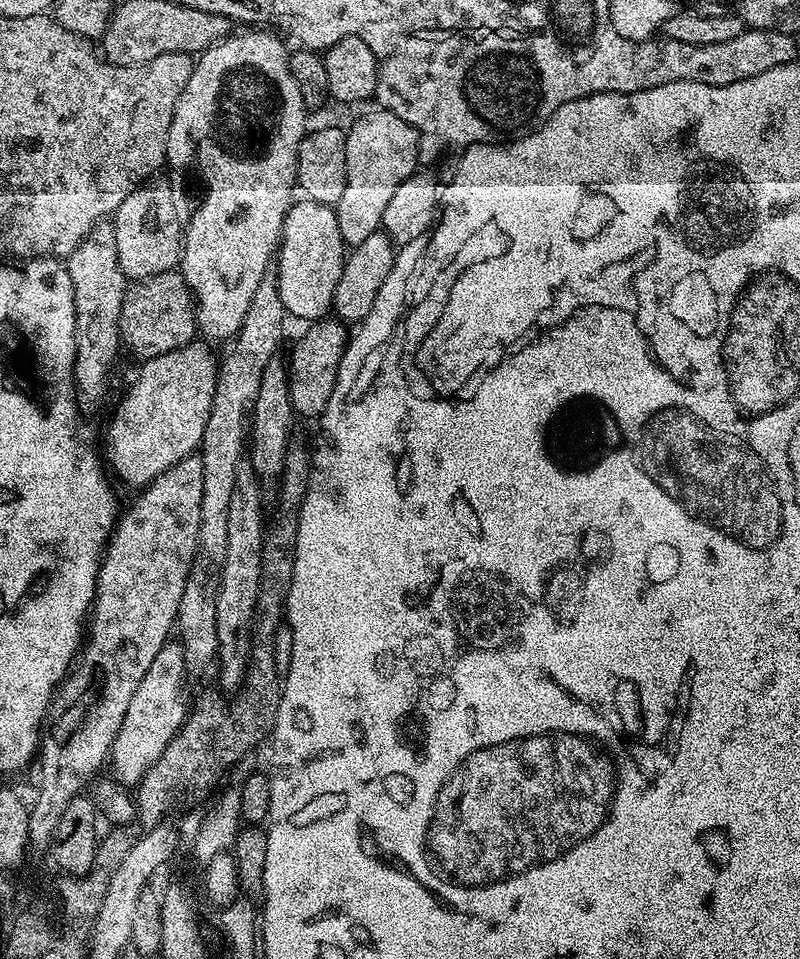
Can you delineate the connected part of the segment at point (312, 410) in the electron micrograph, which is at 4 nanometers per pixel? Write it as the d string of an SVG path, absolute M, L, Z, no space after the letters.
M325 318L309 323L300 336L300 341L292 348L292 357L287 357L288 389L292 399L292 411L304 416L323 416L330 394L336 385L336 375L340 369L340 359L348 347L350 332L341 321Z

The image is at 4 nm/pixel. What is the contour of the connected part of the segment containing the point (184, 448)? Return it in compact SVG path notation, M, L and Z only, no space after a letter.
M193 342L182 346L181 348L175 348L170 350L166 354L162 354L158 358L150 358L143 361L139 365L140 373L136 376L136 381L128 388L128 393L120 400L120 405L116 408L116 413L112 416L112 421L108 424L108 460L107 463L112 463L111 471L117 474L129 484L130 487L136 488L135 490L143 489L154 478L158 478L158 474L162 474L170 466L174 466L174 462L180 462L182 458L193 455L199 449L202 442L202 434L206 430L206 418L210 418L210 406L212 405L212 399L214 398L214 390L216 389L216 374L218 371L217 357L212 357L212 352L207 348L207 343L200 344L201 342Z

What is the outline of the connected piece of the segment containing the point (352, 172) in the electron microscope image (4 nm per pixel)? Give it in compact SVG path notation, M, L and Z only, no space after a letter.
M379 106L373 112L364 112L352 125L347 125L346 142L346 190L334 205L338 218L338 230L345 245L354 246L370 238L384 223L386 205L394 190L417 171L420 160L420 138L398 114L387 112Z

